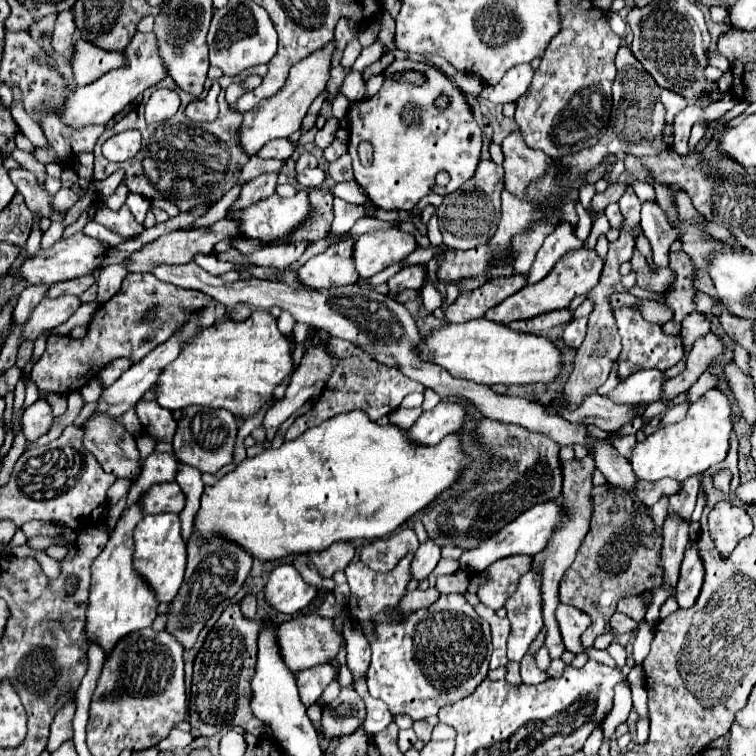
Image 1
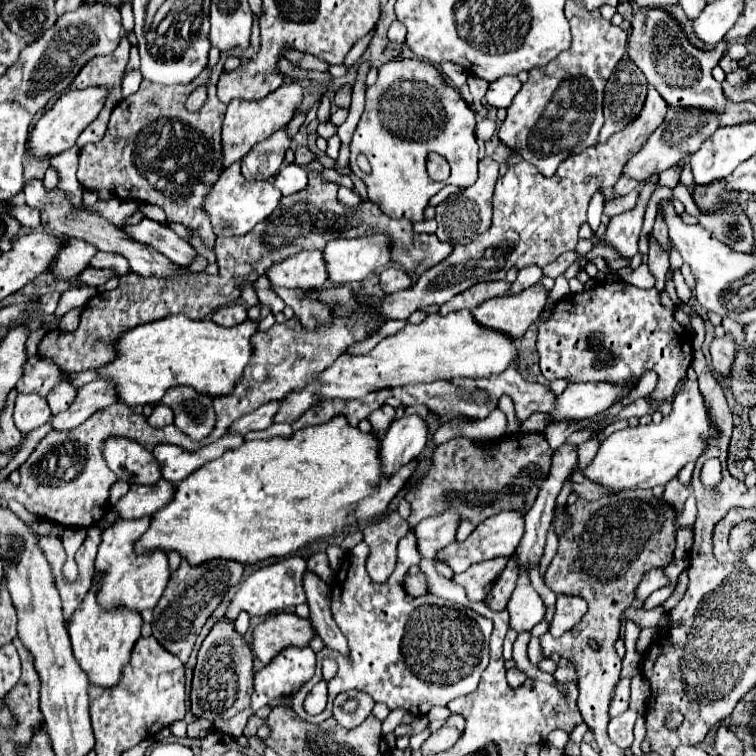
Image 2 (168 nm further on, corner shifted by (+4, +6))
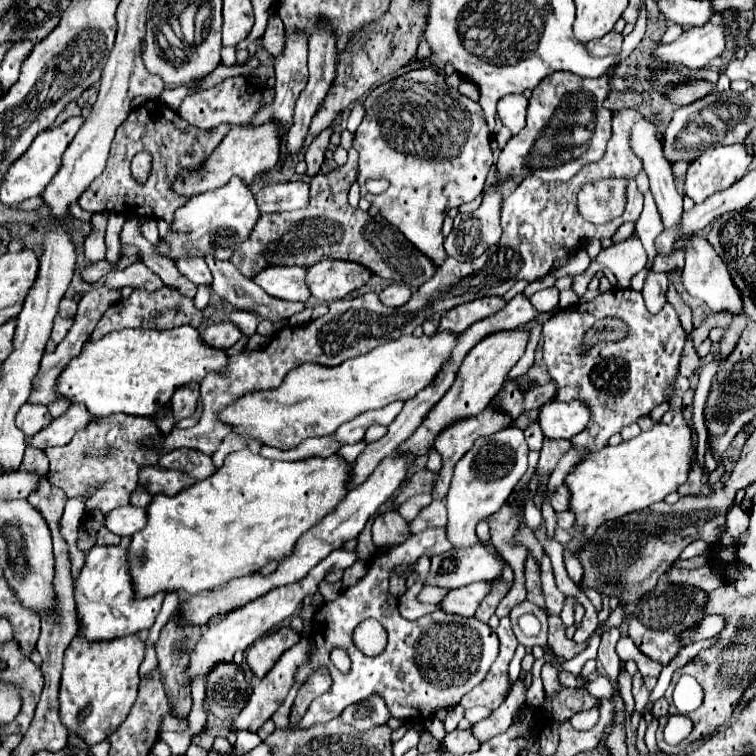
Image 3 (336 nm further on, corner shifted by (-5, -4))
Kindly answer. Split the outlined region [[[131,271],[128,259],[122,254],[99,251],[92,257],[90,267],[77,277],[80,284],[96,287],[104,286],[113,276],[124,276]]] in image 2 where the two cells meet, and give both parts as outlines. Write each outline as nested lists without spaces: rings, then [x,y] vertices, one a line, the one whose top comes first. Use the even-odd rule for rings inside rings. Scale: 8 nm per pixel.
[[[99,251],[96,256],[92,257],[90,267],[96,269],[108,269],[115,276],[124,276],[131,271],[128,259],[122,254]]]
[[[86,268],[77,277],[77,281],[80,284],[96,287],[98,289],[100,286],[104,286],[106,281],[115,276],[112,271],[108,269],[96,269],[96,268]]]

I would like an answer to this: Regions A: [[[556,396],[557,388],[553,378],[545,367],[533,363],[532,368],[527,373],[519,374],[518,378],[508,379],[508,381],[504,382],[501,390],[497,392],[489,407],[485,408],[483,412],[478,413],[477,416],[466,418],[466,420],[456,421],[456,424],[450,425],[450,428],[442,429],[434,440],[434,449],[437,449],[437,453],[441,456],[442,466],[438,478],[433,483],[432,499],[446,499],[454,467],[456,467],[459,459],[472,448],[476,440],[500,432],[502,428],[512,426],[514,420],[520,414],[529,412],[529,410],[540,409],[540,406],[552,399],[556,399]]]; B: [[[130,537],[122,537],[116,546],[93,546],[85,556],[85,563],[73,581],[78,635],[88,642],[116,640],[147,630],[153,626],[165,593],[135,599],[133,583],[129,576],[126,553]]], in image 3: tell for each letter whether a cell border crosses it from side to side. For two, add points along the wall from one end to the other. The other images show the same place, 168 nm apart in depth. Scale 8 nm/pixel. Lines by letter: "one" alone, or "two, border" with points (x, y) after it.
A: two, border (487, 407), (499, 409), (513, 420)
B: one

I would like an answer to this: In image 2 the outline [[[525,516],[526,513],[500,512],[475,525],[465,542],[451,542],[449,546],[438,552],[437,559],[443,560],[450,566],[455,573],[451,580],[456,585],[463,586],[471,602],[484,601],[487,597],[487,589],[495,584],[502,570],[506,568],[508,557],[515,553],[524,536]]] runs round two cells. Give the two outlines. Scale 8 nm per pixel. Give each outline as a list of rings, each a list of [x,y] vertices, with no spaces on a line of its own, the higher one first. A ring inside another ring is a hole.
[[[505,511],[487,518],[484,522],[475,525],[473,532],[465,542],[454,541],[440,550],[437,559],[447,563],[454,573],[459,573],[465,572],[477,562],[488,561],[495,557],[510,557],[515,553],[524,536],[525,516],[526,513]]]
[[[495,557],[488,561],[477,562],[465,572],[455,573],[451,580],[456,585],[463,586],[471,602],[484,601],[487,589],[498,580],[508,564],[508,559],[508,557]]]

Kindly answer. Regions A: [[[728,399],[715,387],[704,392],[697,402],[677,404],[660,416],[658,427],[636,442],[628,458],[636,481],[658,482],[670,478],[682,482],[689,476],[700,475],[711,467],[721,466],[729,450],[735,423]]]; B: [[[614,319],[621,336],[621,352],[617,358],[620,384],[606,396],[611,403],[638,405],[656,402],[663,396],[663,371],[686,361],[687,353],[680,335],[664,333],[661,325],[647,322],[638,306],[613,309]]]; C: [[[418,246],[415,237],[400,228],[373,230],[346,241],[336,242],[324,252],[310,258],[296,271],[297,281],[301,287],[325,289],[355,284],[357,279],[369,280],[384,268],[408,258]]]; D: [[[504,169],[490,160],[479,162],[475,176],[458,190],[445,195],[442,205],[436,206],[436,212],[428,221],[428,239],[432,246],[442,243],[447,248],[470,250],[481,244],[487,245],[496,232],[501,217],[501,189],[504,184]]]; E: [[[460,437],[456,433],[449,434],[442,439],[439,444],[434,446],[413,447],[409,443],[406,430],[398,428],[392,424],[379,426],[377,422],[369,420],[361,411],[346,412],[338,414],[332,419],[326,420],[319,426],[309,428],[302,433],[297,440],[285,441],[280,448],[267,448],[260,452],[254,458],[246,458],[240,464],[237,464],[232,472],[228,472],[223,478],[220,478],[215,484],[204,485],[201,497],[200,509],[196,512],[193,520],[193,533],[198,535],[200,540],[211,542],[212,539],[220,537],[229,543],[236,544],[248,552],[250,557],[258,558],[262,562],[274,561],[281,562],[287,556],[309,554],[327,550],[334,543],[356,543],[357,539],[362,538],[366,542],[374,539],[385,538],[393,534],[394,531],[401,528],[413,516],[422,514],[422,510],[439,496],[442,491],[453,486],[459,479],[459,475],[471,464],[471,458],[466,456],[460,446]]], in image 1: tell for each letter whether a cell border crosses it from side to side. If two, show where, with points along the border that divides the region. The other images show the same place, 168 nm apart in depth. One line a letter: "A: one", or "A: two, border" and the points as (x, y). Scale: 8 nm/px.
A: two, border (690, 404), (682, 419), (657, 427)
B: two, border (662, 371), (654, 367), (644, 368), (634, 371), (622, 380)
C: two, border (355, 237), (352, 241), (351, 257), (357, 278)
D: two, border (436, 211), (438, 228), (443, 242)
E: one

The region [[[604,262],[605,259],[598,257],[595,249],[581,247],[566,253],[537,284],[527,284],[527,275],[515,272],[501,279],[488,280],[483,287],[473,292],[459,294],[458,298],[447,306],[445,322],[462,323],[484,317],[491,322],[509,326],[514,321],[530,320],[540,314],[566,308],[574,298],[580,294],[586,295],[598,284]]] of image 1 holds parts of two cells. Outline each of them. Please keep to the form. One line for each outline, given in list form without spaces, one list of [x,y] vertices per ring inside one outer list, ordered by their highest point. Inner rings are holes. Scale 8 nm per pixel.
[[[581,247],[569,251],[540,282],[527,284],[522,290],[503,300],[495,308],[486,311],[484,318],[509,326],[514,321],[530,320],[530,318],[535,318],[540,314],[566,308],[574,298],[580,294],[586,295],[595,284],[598,284],[604,262],[605,259],[598,257],[595,249],[589,250]]]
[[[512,273],[501,279],[488,280],[473,292],[463,292],[445,310],[447,323],[462,323],[484,317],[484,313],[527,285],[527,275]]]

